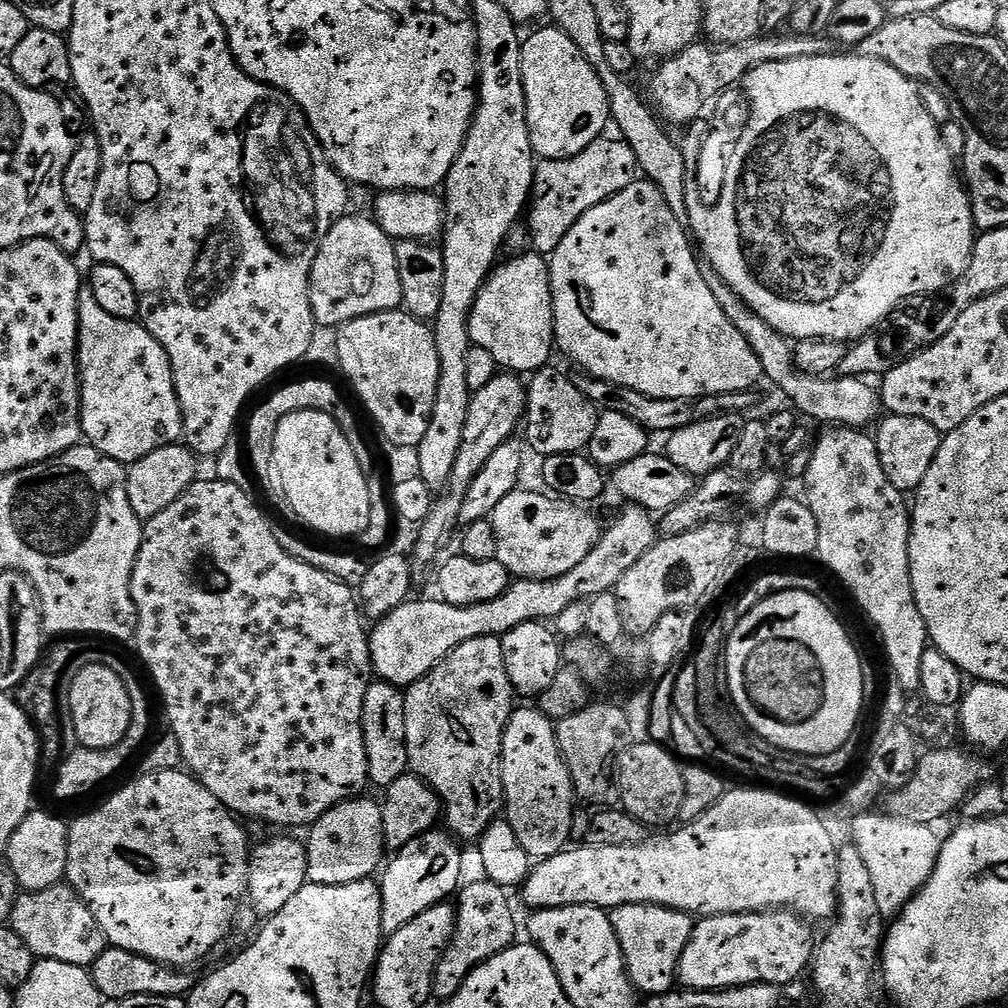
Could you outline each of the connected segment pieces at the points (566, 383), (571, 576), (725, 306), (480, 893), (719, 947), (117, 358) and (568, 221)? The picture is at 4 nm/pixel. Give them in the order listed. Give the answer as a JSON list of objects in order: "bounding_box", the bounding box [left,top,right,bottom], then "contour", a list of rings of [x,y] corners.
[{"bounding_box":[526,366,598,458],"contour":[[[555,366],[540,368],[537,372],[531,373],[526,384],[528,390],[528,410],[526,413],[526,428],[528,424],[528,440],[532,448],[540,458],[553,456],[554,454],[566,454],[567,452],[579,452],[587,449],[590,438],[594,434],[598,409],[592,401],[578,390],[575,379],[564,372],[559,372]]]},{"bounding_box":[368,506,658,690],"contour":[[[628,506],[616,524],[609,528],[607,525],[600,543],[594,546],[594,550],[590,550],[588,557],[557,580],[517,579],[509,583],[508,589],[498,598],[465,608],[448,604],[439,598],[410,598],[398,606],[398,610],[375,621],[371,629],[368,641],[373,673],[387,684],[394,684],[404,690],[435,670],[458,646],[474,638],[503,638],[507,632],[514,630],[514,626],[522,626],[522,622],[555,621],[556,616],[566,610],[566,606],[574,606],[574,602],[579,600],[589,601],[598,594],[613,591],[624,575],[656,545],[657,539],[658,524],[653,513],[641,506]]]},{"bounding_box":[704,272,882,430],"contour":[[[708,272],[704,276],[707,286],[713,291],[714,298],[718,301],[718,306],[725,311],[726,318],[738,327],[739,332],[750,343],[751,349],[760,361],[763,377],[766,380],[769,379],[772,382],[771,385],[784,391],[797,413],[832,426],[850,427],[857,430],[871,427],[868,425],[872,422],[874,424],[879,419],[882,401],[879,391],[874,386],[872,388],[868,384],[869,381],[861,377],[812,377],[805,372],[798,371],[793,343],[756,314],[719,274]]]},{"bounding_box":[432,879,518,1002],"contour":[[[479,879],[473,884],[465,883],[458,892],[460,904],[455,905],[455,932],[452,935],[451,944],[444,951],[444,957],[438,962],[432,983],[432,995],[440,1002],[458,994],[462,982],[466,982],[468,975],[479,964],[494,958],[494,954],[511,948],[518,940],[516,916],[512,913],[511,902],[508,901],[509,893],[502,886],[495,884],[493,880]]]},{"bounding_box":[678,910,814,992],"contour":[[[769,910],[767,912],[726,914],[725,916],[705,916],[693,927],[690,942],[686,946],[686,950],[682,950],[682,962],[680,963],[680,975],[678,977],[679,983],[688,990],[710,990],[714,992],[717,988],[742,987],[750,983],[770,983],[785,986],[793,981],[799,981],[804,976],[802,975],[804,967],[810,964],[814,956],[814,948],[812,952],[812,932],[808,927],[810,927],[809,921],[801,918],[791,910]]]},{"bounding_box":[78,286,184,466],"contour":[[[88,286],[80,289],[78,359],[83,439],[91,447],[119,464],[131,466],[146,458],[146,454],[154,454],[154,450],[177,443],[183,437],[184,415],[180,413],[180,403],[166,350],[144,329],[143,323],[106,314],[106,310],[98,304],[98,298]]]},{"bounding_box":[526,138,638,254],"contour":[[[601,138],[590,142],[586,150],[565,160],[541,159],[536,165],[530,207],[526,221],[532,234],[531,247],[541,254],[555,252],[566,234],[594,206],[609,200],[614,194],[636,183],[638,167],[634,150],[623,138]]]}]

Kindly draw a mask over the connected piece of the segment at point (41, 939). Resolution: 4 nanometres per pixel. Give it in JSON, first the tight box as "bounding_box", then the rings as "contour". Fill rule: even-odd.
{"bounding_box":[10,886,106,968],"contour":[[[71,886],[21,894],[14,906],[10,927],[18,934],[18,938],[22,938],[22,942],[26,942],[26,946],[30,946],[34,955],[42,960],[70,962],[79,968],[88,968],[106,951],[102,926],[98,926],[88,903]]]}

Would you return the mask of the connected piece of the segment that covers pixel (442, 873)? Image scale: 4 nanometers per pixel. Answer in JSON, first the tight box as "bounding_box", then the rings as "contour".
{"bounding_box":[379,830,464,933],"contour":[[[433,830],[423,832],[405,847],[395,853],[392,861],[387,861],[383,869],[384,880],[379,881],[382,894],[382,926],[385,933],[402,930],[406,922],[414,922],[418,914],[430,910],[435,904],[445,903],[448,895],[461,887],[460,871],[464,860],[460,857],[461,845],[447,831]]]}

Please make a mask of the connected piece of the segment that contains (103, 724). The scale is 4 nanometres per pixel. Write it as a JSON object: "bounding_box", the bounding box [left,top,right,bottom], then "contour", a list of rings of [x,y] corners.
{"bounding_box":[70,664,132,748],"contour":[[[88,664],[86,670],[76,672],[70,690],[70,714],[74,714],[74,730],[76,739],[86,748],[113,748],[126,734],[132,721],[132,699],[126,694],[126,686],[122,678],[114,670],[104,664]]]}

